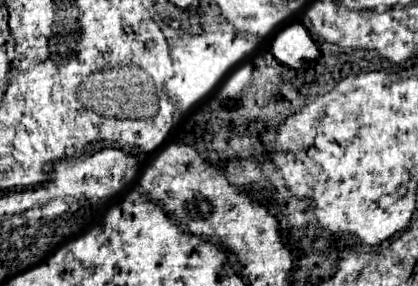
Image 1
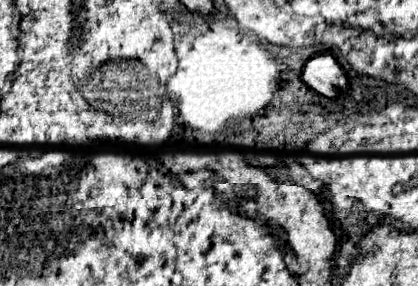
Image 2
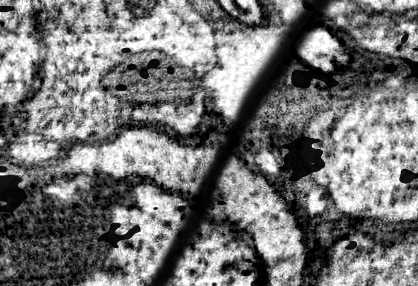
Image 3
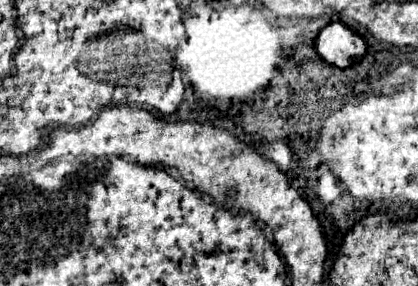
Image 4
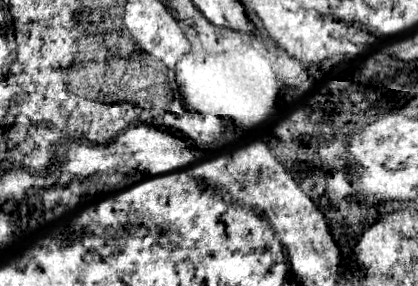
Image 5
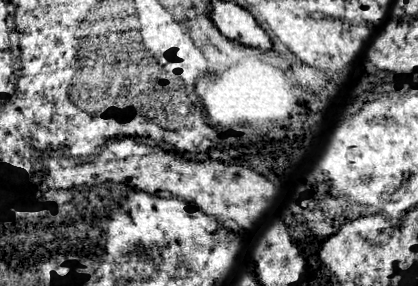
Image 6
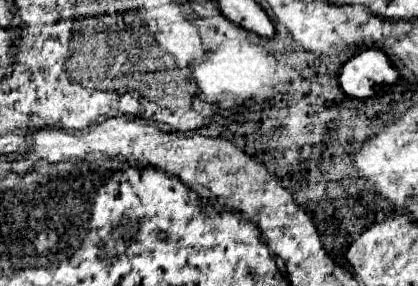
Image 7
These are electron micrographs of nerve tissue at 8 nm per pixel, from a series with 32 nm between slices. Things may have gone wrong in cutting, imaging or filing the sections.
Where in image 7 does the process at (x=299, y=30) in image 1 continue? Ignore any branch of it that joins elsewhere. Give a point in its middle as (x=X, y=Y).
(x=360, y=77)

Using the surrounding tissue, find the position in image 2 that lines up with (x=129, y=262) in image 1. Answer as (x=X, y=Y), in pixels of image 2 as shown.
(x=177, y=252)

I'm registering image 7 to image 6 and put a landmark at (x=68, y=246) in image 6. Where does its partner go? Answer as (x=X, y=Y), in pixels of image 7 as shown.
(x=58, y=219)

